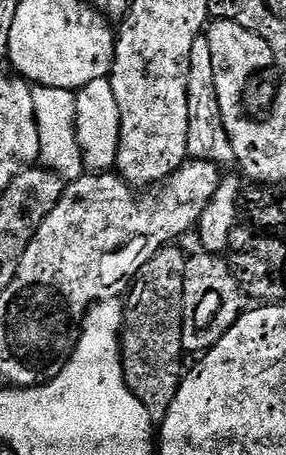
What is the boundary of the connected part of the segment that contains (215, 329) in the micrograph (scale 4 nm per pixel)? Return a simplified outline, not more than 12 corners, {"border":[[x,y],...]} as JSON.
{"border":[[197,251],[183,278],[183,346],[203,354],[244,311],[228,259]]}

